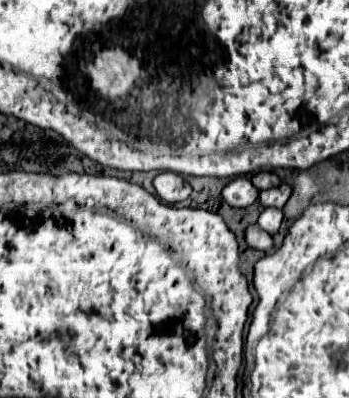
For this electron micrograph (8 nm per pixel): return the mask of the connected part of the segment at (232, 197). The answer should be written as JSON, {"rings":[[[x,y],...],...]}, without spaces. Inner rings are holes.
{"rings":[[[239,176],[223,188],[223,200],[235,208],[245,208],[245,206],[253,204],[257,200],[257,196],[259,196],[259,190],[251,184],[251,180],[247,176]]]}

